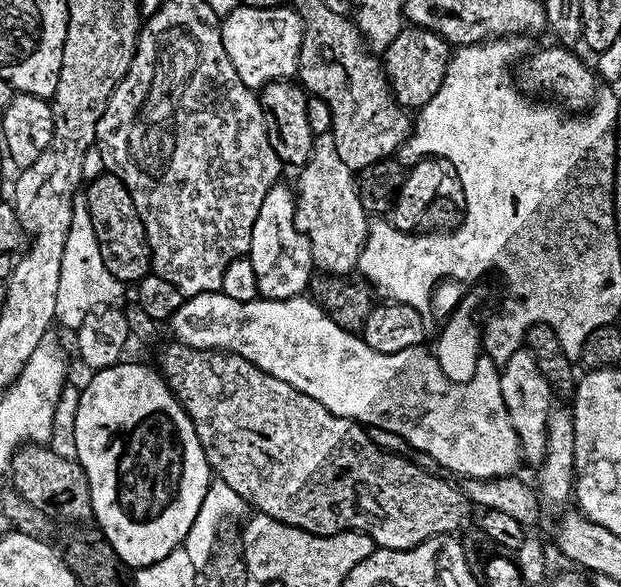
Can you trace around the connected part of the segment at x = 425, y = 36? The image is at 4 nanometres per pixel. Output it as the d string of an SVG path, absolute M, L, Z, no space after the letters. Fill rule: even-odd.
M406 27L391 39L391 43L383 50L383 68L385 78L389 80L389 92L394 101L400 103L406 111L419 111L443 83L443 75L447 75L451 46L438 33L427 29Z

